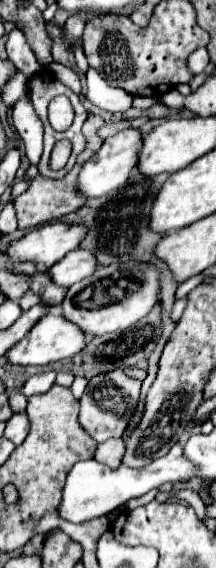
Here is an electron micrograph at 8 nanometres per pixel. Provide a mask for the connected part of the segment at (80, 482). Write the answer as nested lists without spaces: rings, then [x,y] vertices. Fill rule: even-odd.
[[[179,440],[165,458],[159,458],[143,468],[129,468],[125,464],[121,464],[119,468],[109,468],[109,466],[103,466],[101,462],[97,462],[95,458],[81,460],[71,468],[71,472],[67,476],[57,514],[67,522],[87,522],[87,520],[105,516],[105,514],[121,508],[127,500],[139,498],[145,492],[149,492],[151,488],[157,488],[165,482],[193,478],[193,466],[189,466],[189,462],[185,462],[185,458],[181,458],[181,454],[183,454],[183,446]]]

